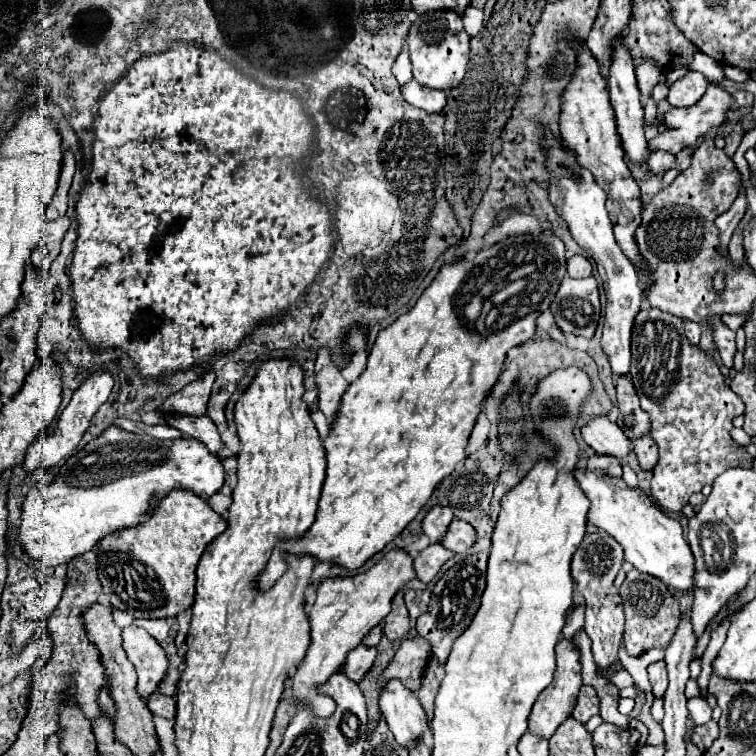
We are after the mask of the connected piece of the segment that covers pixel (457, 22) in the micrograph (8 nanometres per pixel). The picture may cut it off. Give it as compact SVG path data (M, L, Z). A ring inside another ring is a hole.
M429 12L427 16L419 16L409 28L407 48L409 48L409 58L413 64L413 78L419 84L427 88L435 88L435 90L451 90L461 84L467 70L467 62L469 62L469 34L463 28L461 16L455 16L455 12Z

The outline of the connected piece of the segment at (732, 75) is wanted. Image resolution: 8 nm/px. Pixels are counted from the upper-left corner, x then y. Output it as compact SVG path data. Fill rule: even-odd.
M723 66L723 72L725 72L725 76L727 76L729 80L733 80L733 82L747 82L747 80L751 78L751 74L747 74L747 72L741 70L741 68L733 68L733 66Z

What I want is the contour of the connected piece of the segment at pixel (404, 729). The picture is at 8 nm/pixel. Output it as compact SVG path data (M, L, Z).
M391 680L383 688L379 698L379 708L387 720L389 730L403 748L409 748L409 744L421 740L429 730L421 702L399 680Z

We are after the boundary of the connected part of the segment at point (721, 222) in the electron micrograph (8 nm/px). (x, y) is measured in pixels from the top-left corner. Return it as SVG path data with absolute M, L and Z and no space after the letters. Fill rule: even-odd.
M741 194L725 214L721 214L721 216L715 218L715 226L717 226L719 232L721 232L721 250L723 250L723 252L727 250L729 238L731 238L733 230L737 228L739 220L743 218L745 210L747 210L747 200L745 200L745 194Z

